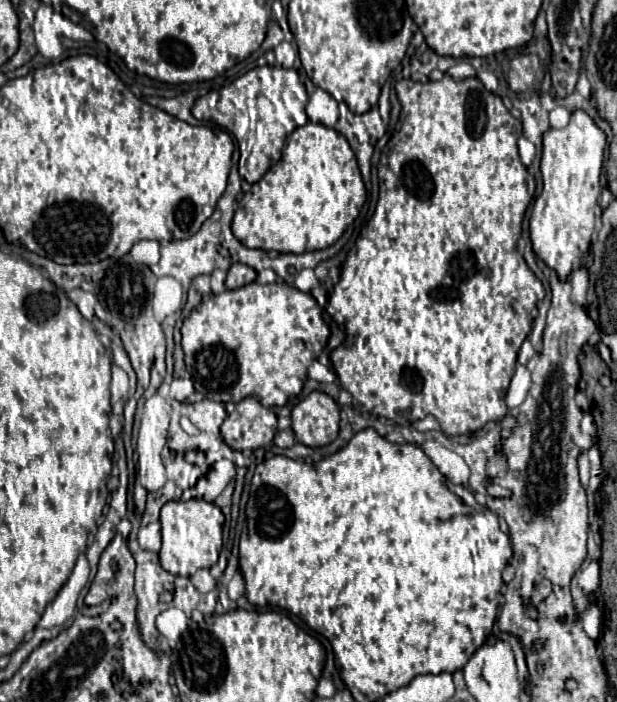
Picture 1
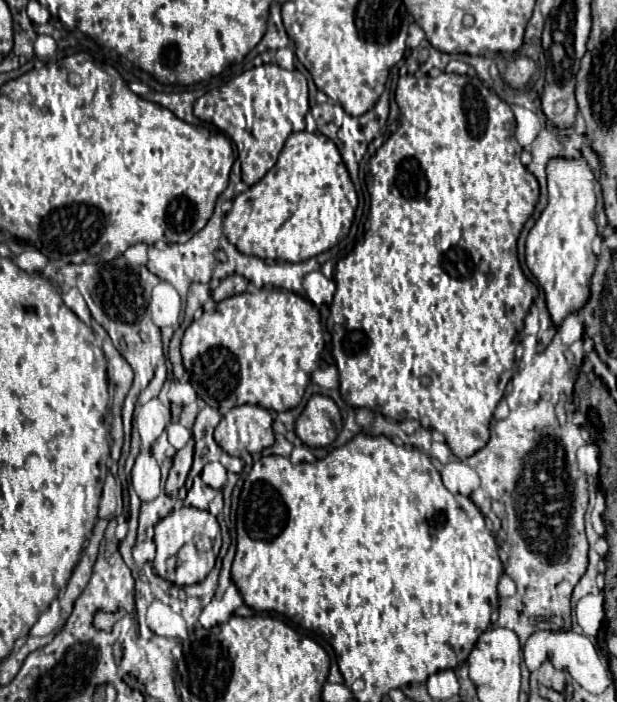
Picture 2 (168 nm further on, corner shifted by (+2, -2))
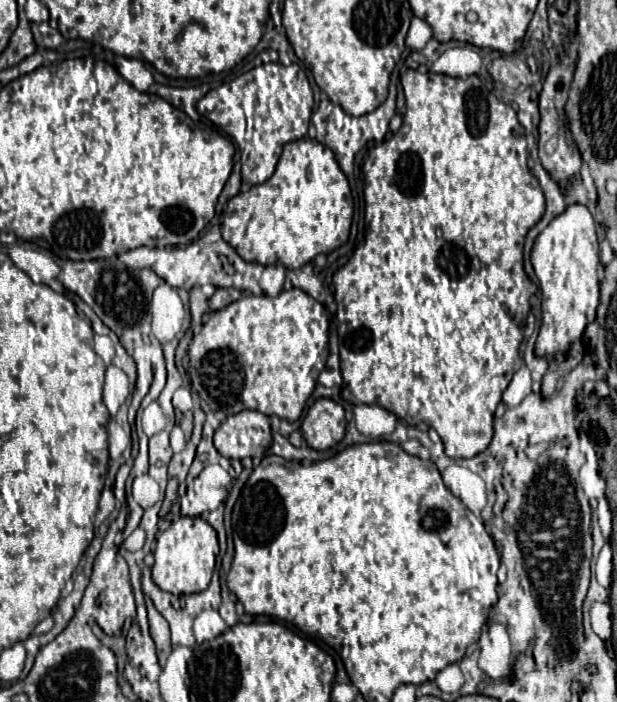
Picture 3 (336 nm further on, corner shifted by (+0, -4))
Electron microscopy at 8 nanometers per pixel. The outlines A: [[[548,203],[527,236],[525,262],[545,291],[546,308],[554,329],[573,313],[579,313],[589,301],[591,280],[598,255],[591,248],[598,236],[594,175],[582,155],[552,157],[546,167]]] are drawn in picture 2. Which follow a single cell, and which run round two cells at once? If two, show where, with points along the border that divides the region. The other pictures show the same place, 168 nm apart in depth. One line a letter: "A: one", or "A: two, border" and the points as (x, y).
A: one

